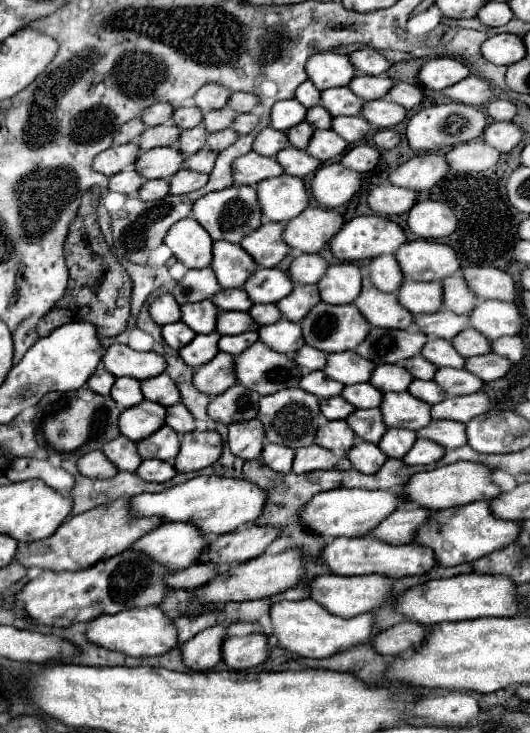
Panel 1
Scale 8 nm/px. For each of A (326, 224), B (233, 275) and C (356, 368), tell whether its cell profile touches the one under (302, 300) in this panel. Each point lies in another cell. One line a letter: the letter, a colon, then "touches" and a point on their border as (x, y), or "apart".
A: apart
B: apart
C: apart

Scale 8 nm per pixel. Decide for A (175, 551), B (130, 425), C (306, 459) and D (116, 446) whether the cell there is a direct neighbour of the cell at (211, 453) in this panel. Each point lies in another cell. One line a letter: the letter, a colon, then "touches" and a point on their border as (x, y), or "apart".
A: apart
B: apart
C: apart
D: apart

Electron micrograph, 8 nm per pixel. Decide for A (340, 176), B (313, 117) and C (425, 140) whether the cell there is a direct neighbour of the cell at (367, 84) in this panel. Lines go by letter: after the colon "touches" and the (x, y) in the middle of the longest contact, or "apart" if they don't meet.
A: apart
B: apart
C: apart

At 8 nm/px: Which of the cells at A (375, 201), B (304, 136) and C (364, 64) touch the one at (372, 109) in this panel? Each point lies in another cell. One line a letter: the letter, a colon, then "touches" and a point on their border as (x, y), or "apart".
A: apart
B: apart
C: apart

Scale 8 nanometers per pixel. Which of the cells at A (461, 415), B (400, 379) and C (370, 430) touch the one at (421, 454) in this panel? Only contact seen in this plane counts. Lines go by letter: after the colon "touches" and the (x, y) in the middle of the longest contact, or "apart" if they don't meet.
A: apart
B: apart
C: apart

